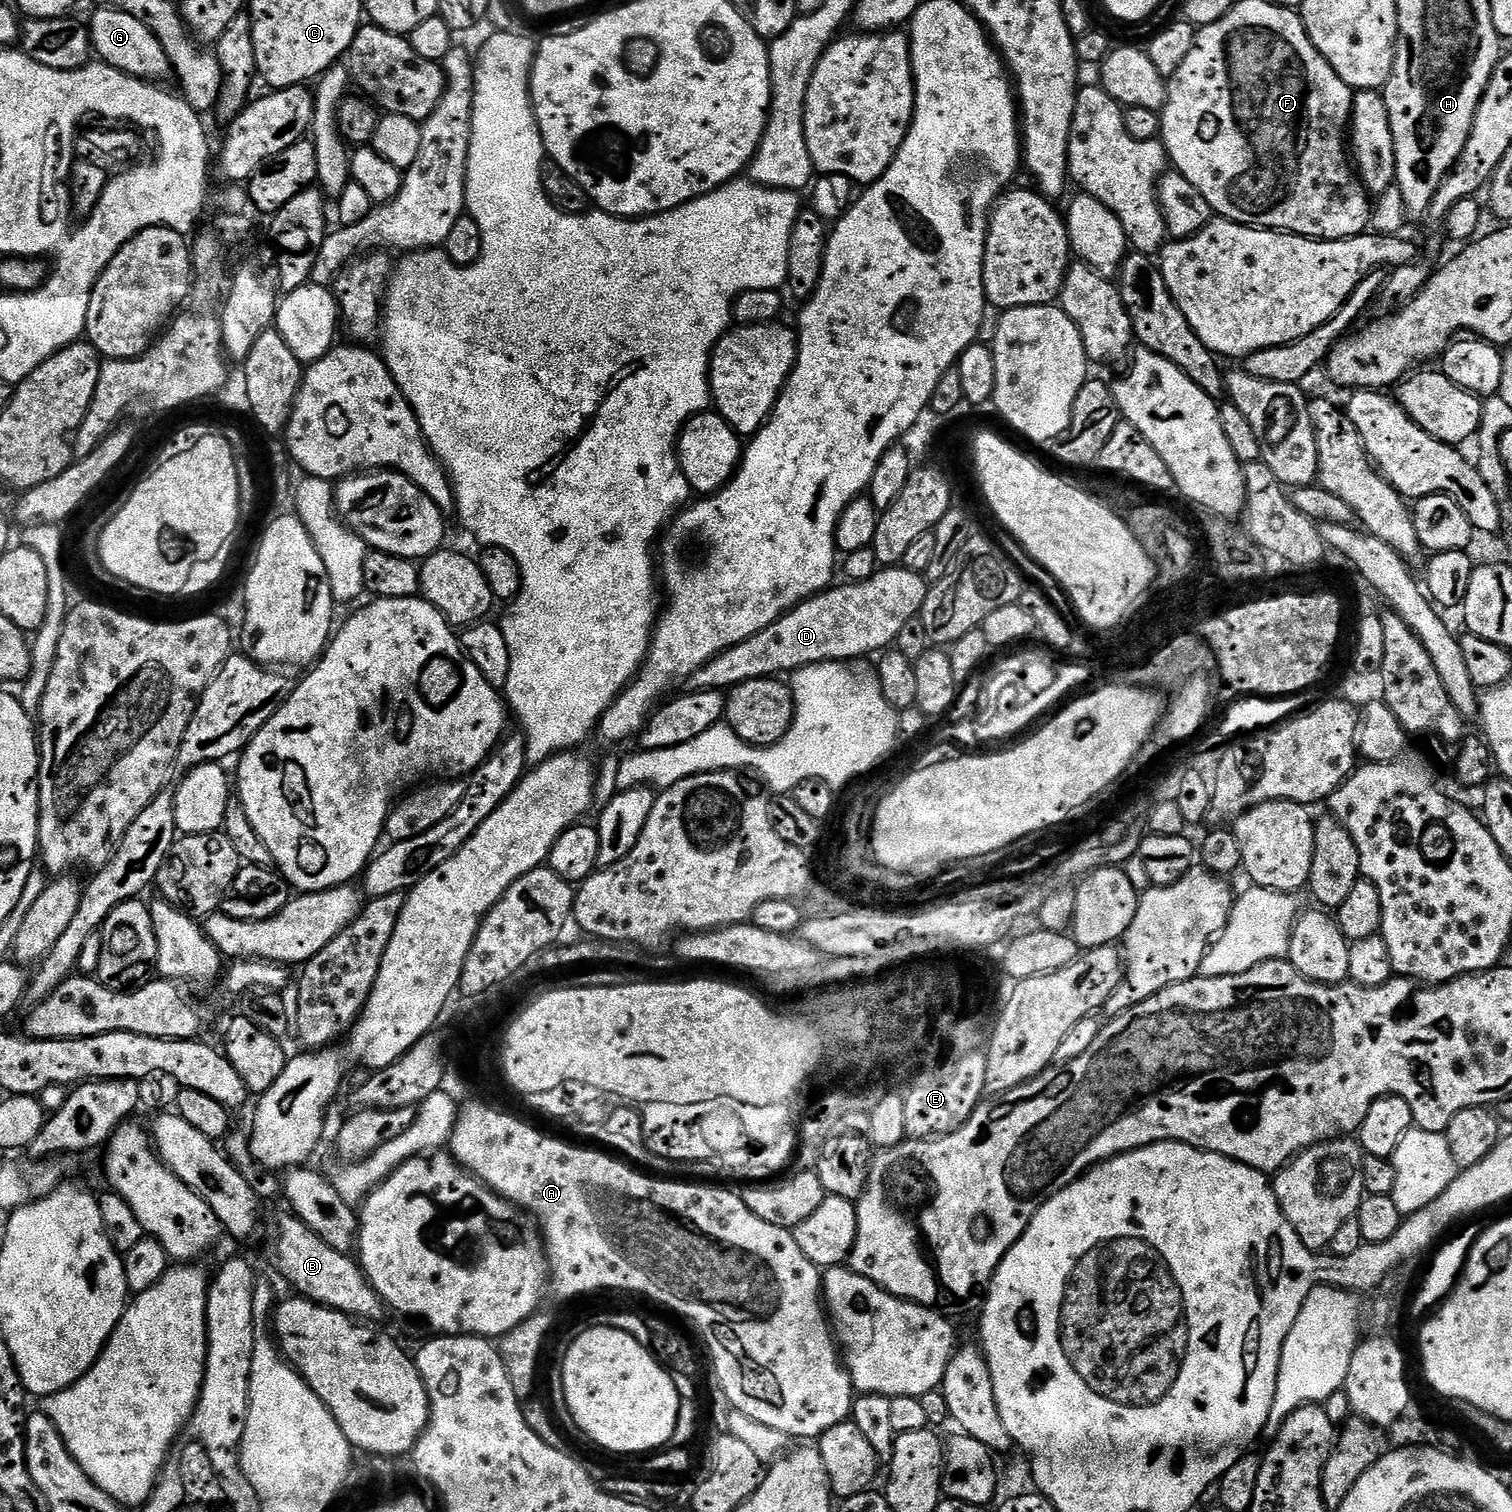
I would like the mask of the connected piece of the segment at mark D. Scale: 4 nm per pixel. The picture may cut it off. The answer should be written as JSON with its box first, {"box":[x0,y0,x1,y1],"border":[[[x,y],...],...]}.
{"box":[687,566,930,691],"border":[[[884,566],[864,580],[817,592],[766,626],[766,630],[719,652],[688,677],[687,691],[729,690],[750,679],[779,677],[780,672],[791,674],[808,664],[856,662],[852,660],[859,656],[883,653],[895,645],[902,626],[919,617],[930,587],[924,578],[903,566]]]}

